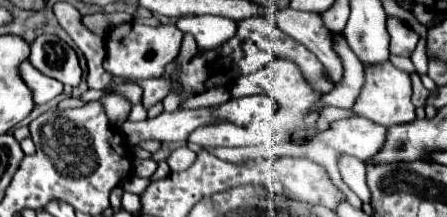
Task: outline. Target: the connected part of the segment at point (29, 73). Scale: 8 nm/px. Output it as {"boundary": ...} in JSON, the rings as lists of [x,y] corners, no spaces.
{"boundary":[[[28,61],[20,65],[20,75],[22,75],[22,79],[26,81],[26,85],[32,89],[32,93],[34,93],[34,103],[36,103],[36,105],[50,103],[50,101],[56,99],[56,97],[62,93],[62,89],[64,89],[64,85],[62,85],[60,81],[42,75],[42,73],[36,71]]]}

